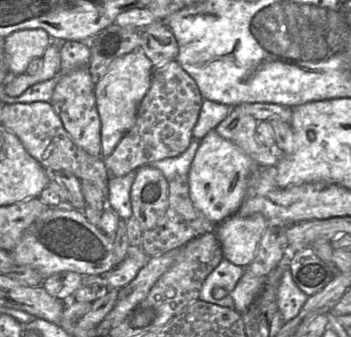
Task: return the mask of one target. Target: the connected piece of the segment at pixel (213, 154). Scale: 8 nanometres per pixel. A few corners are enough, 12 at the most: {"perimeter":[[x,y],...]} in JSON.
{"perimeter":[[210,131],[188,174],[190,198],[220,224],[258,164]]}

